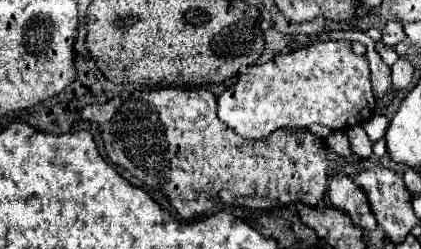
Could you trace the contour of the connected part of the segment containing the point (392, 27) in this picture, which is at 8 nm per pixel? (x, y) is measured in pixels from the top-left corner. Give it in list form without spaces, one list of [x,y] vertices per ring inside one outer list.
[[[389,21],[385,27],[383,27],[383,45],[389,45],[389,47],[395,47],[397,43],[405,41],[405,31],[401,27],[399,21]]]

